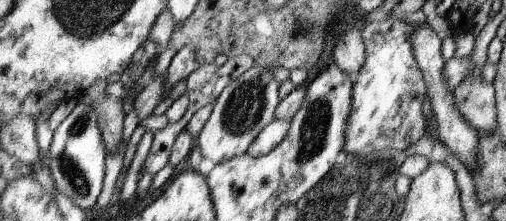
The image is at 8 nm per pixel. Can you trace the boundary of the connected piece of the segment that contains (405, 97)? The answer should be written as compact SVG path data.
M387 18L385 21L369 23L361 32L365 48L363 68L357 74L358 79L353 83L353 111L346 127L346 145L343 150L354 156L369 156L384 149L411 150L425 133L425 115L421 111L425 99L425 82L423 72L419 69L414 56L414 46L411 45L410 35L416 25L403 22L403 18Z

